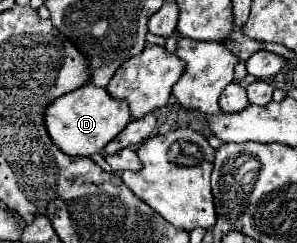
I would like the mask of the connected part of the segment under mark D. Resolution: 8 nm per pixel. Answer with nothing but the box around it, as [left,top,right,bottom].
[45,85,129,157]

